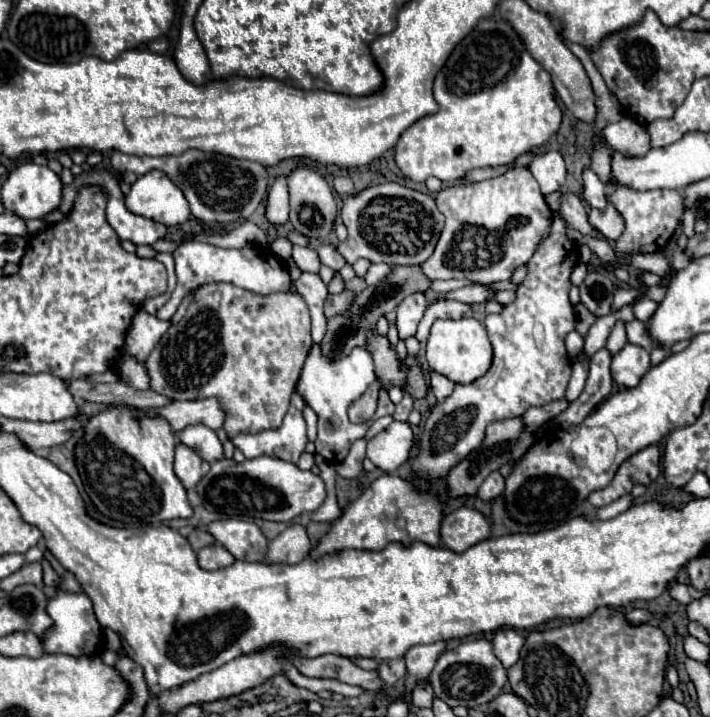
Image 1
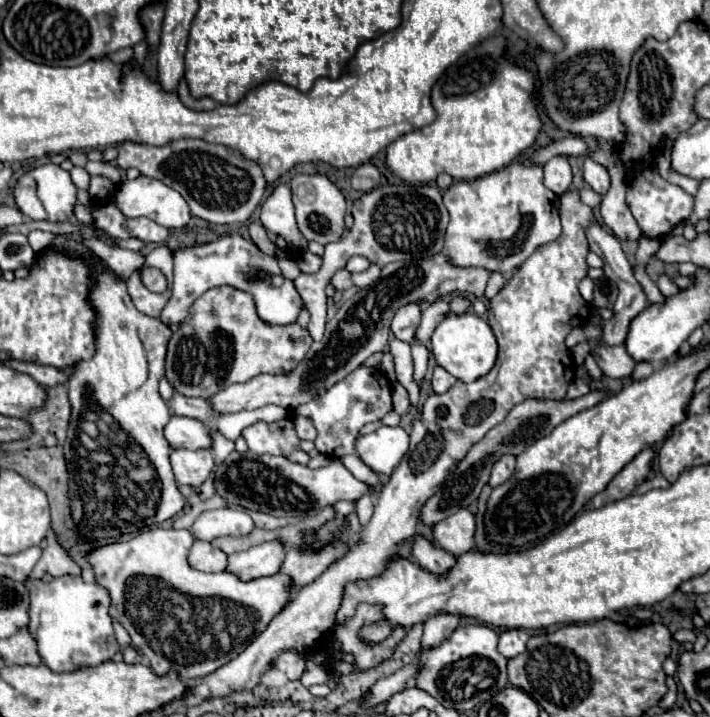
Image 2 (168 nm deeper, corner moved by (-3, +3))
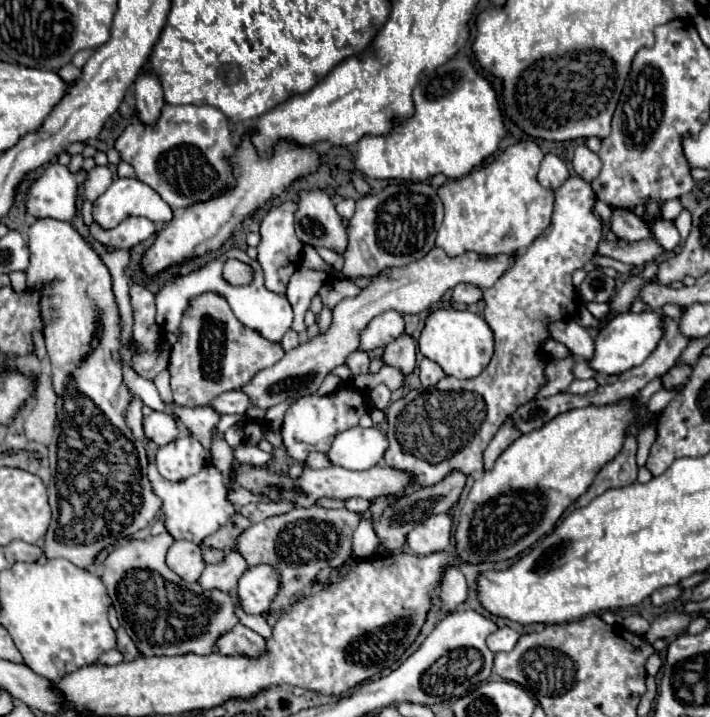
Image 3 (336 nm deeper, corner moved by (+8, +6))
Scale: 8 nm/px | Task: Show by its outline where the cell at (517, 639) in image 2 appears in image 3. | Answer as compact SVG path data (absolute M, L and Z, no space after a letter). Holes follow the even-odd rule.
M500 627L498 631L494 631L490 637L488 637L488 649L492 653L498 653L498 651L512 651L516 641L518 641L518 633L510 627Z

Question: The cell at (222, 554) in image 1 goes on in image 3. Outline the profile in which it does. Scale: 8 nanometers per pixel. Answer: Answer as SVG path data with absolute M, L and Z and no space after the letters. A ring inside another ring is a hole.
M174 541L166 555L166 565L184 581L198 581L206 563L202 559L200 547L192 541Z

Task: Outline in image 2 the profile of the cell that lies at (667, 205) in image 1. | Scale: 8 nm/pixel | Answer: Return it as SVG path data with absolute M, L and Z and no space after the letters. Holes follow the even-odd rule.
M647 168L639 172L629 184L627 184L627 206L633 212L643 236L647 238L661 238L669 234L677 224L681 224L693 210L693 196L689 196L679 186L663 180L657 172L657 168Z

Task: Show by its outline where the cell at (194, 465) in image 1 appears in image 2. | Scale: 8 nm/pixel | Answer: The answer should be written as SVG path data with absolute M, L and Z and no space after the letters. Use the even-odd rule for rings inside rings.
M173 450L171 452L171 466L177 482L183 486L201 486L215 468L213 456L209 450Z

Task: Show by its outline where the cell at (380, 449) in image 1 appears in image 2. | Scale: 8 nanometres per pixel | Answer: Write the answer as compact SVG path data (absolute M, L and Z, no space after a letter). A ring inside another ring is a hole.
M381 426L357 438L357 454L375 472L391 476L409 448L409 434L401 426Z

